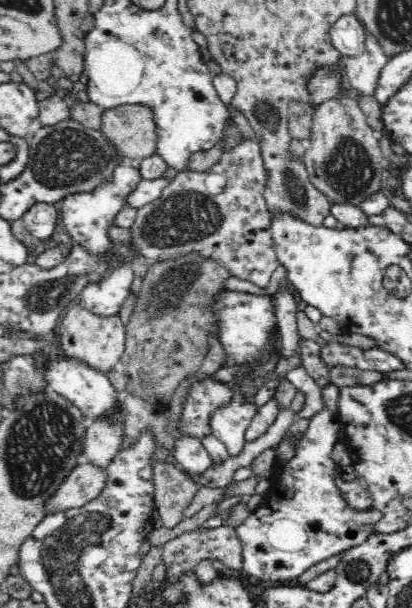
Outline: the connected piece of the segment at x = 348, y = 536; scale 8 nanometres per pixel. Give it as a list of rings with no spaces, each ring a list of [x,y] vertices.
[[[330,384],[322,389],[322,394],[328,399],[324,409],[309,419],[308,430],[294,443],[293,457],[284,463],[276,463],[276,473],[273,481],[270,481],[268,497],[259,509],[251,512],[242,525],[236,527],[242,546],[242,569],[262,582],[284,583],[284,581],[296,579],[315,563],[326,561],[338,553],[360,545],[373,533],[374,524],[378,523],[383,516],[376,510],[354,510],[342,498],[335,484],[335,477],[341,477],[343,470],[331,458],[333,445],[339,441],[339,434],[342,431],[338,415],[339,388]]]

